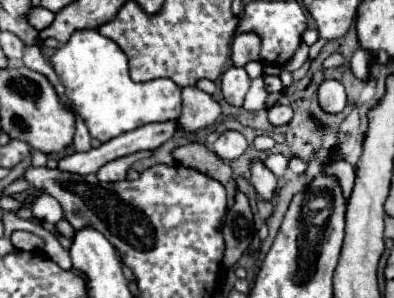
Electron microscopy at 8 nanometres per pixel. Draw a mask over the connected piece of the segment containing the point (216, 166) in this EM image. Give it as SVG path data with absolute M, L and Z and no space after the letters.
M188 143L182 147L176 147L172 151L174 159L178 163L182 163L184 167L196 169L216 181L220 181L224 185L224 189L228 191L228 207L234 203L234 193L236 193L236 181L230 169L230 163L220 159L214 151L210 151L204 143Z

